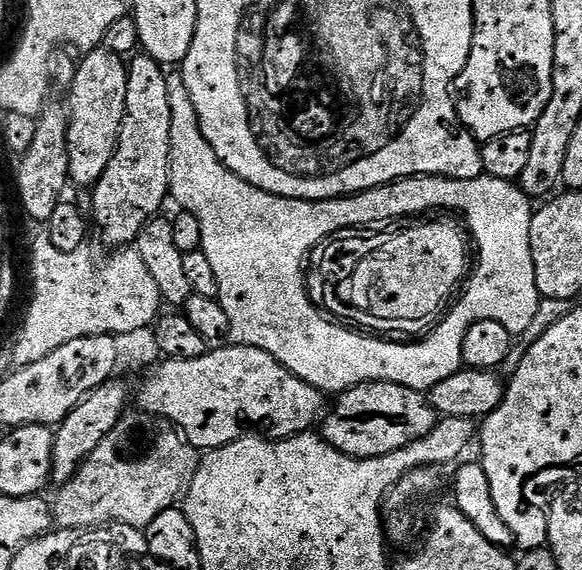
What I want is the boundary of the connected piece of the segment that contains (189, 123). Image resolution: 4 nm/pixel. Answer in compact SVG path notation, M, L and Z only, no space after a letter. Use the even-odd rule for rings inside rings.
M175 70L167 77L167 85L169 86L169 110L171 111L171 191L169 193L172 201L176 200L182 211L191 212L193 218L197 218L197 222L201 222L201 238L203 246L201 251L205 254L205 258L209 258L209 263L213 265L213 271L217 273L217 286L219 287L218 299L221 306L225 310L225 314L229 317L229 326L231 327L230 339L237 344L243 344L246 348L256 348L257 350L265 350L277 362L281 362L293 373L297 378L301 378L305 382L309 382L313 387L318 388L324 394L342 394L349 388L354 388L357 384L369 384L377 380L383 380L386 384L400 384L406 388L411 388L415 392L426 393L433 386L437 386L437 382L445 382L445 378L449 378L454 372L460 371L464 367L463 362L463 343L465 342L465 334L469 330L469 326L478 320L492 320L493 322L501 322L501 326L505 326L505 330L509 330L512 337L519 338L525 330L529 330L529 325L533 323L533 317L537 315L539 309L540 295L537 290L537 278L533 270L533 254L531 253L531 218L533 215L532 201L523 193L522 188L518 183L502 180L501 178L493 178L486 174L473 178L472 180L454 180L448 176L443 176L443 182L431 182L431 176L413 176L413 194L393 194L393 212L385 212L385 217L382 217L383 228L379 232L367 232L365 238L361 238L361 232L357 232L355 242L349 240L347 244L339 244L345 240L335 240L333 246L331 244L331 236L335 236L335 224L328 223L325 226L323 219L323 204L311 200L290 200L284 196L274 196L265 190L253 187L249 182L245 182L237 174L230 172L217 158L217 154L213 154L213 146L209 146L209 142L205 142L205 138L199 129L199 119L197 118L197 110L193 106L193 98L189 98L189 90L185 90L185 82L183 81L182 71ZM459 212L464 212L467 215L467 220L461 220ZM312 242L319 244L319 264L311 262L311 247ZM313 266L319 266L319 276L313 276Z

